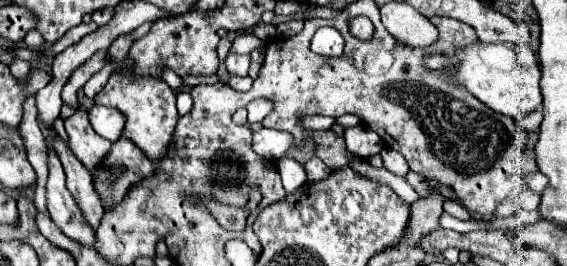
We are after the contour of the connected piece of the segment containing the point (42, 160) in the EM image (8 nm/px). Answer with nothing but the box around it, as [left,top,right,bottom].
[20,95,48,211]

